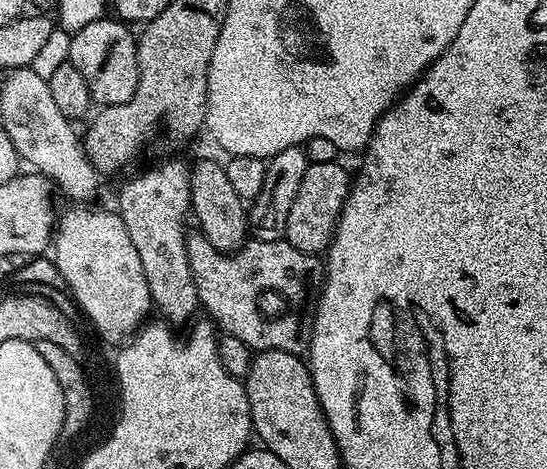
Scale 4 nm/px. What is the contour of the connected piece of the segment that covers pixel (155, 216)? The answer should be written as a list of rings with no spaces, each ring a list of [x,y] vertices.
[[[178,159],[158,163],[132,176],[119,189],[116,206],[117,214],[122,216],[128,229],[128,237],[132,237],[132,245],[136,245],[136,253],[140,253],[153,306],[157,311],[159,309],[165,320],[174,325],[189,324],[195,318],[193,315],[200,311],[198,290],[186,252],[188,228],[182,224],[191,214],[189,177],[190,167]]]

